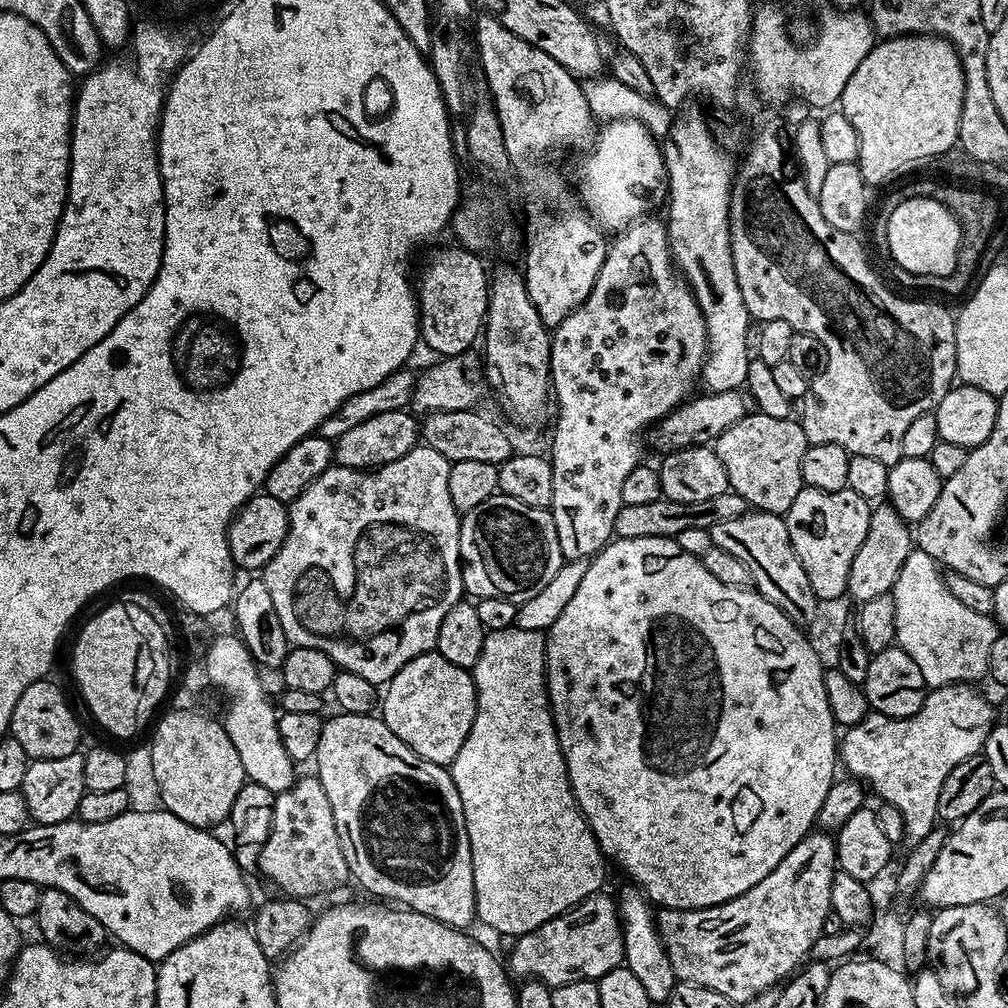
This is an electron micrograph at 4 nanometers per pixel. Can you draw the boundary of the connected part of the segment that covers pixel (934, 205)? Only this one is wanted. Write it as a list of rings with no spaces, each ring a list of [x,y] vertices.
[[[911,195],[895,207],[888,216],[888,252],[893,262],[913,276],[949,276],[956,265],[960,245],[960,227],[954,214],[930,196]]]

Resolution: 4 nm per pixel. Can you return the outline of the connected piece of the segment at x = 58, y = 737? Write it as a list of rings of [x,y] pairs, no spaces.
[[[45,678],[26,686],[26,690],[22,690],[22,698],[18,698],[18,702],[12,711],[10,734],[14,738],[18,738],[18,743],[22,746],[22,750],[26,750],[26,754],[32,760],[66,758],[66,754],[77,751],[81,747],[79,745],[80,724],[76,721],[76,716],[72,713],[72,708],[68,705],[68,700],[64,697],[63,690],[58,685],[51,684],[50,681],[51,679]]]

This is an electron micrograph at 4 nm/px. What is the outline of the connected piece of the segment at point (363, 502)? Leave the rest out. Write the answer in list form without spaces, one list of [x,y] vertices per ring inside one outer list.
[[[417,446],[402,454],[394,462],[381,468],[361,470],[358,468],[327,468],[298,498],[288,505],[288,533],[274,558],[262,569],[262,579],[266,582],[266,590],[270,590],[270,598],[274,602],[274,610],[278,614],[278,622],[282,622],[282,630],[286,634],[289,645],[297,648],[313,648],[322,650],[336,663],[337,669],[362,674],[366,682],[377,686],[387,685],[389,680],[414,658],[433,651],[438,638],[438,630],[442,630],[442,618],[450,614],[450,610],[461,603],[465,595],[464,573],[460,559],[460,522],[461,513],[457,512],[454,502],[450,502],[450,470],[452,464],[438,450],[427,446]]]

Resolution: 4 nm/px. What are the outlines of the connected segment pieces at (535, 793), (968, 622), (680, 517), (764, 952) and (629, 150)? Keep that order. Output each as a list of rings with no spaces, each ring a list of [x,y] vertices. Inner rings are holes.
[[[518,627],[488,632],[482,642],[482,654],[478,662],[470,670],[472,681],[476,683],[476,717],[474,726],[470,726],[470,734],[466,734],[466,742],[462,742],[462,750],[452,759],[450,771],[454,778],[454,786],[458,786],[458,798],[462,798],[462,814],[466,818],[466,834],[470,838],[470,854],[474,862],[474,892],[476,894],[476,915],[479,923],[501,932],[504,936],[515,938],[530,930],[538,930],[550,918],[558,918],[558,914],[569,912],[575,904],[581,904],[588,896],[597,895],[604,884],[604,864],[606,857],[601,852],[586,818],[580,812],[578,802],[572,793],[570,778],[566,770],[564,755],[558,742],[556,727],[552,721],[552,706],[548,702],[548,681],[544,671],[544,646],[546,636],[543,632],[522,630]]]
[[[913,550],[890,594],[896,600],[896,644],[914,658],[929,689],[980,682],[976,680],[988,676],[990,646],[998,625],[991,615],[970,610],[951,594],[941,565],[930,554]]]
[[[731,490],[715,498],[705,498],[703,502],[674,502],[661,498],[639,506],[621,506],[614,522],[614,533],[619,538],[674,538],[682,534],[682,530],[691,530],[694,526],[711,530],[718,522],[738,518],[746,511],[749,511],[746,498]]]
[[[813,830],[802,837],[798,846],[758,886],[750,886],[746,894],[709,908],[660,908],[655,913],[656,929],[660,931],[666,954],[670,954],[670,966],[674,966],[677,981],[718,990],[718,994],[736,1006],[743,1006],[767,988],[776,988],[787,981],[809,959],[816,939],[823,936],[822,922],[832,910],[830,886],[837,871],[835,839],[823,830]]]
[[[610,120],[601,128],[604,129],[601,132],[599,129],[595,133],[594,139],[587,149],[587,152],[589,151],[588,157],[580,164],[580,177],[574,180],[574,188],[578,193],[578,200],[582,205],[583,211],[591,219],[595,220],[605,233],[615,234],[621,228],[626,228],[634,221],[649,215],[653,211],[652,207],[659,200],[661,203],[665,199],[666,173],[664,170],[664,154],[657,137],[652,136],[650,130],[646,130],[646,126],[642,126],[642,122]]]

